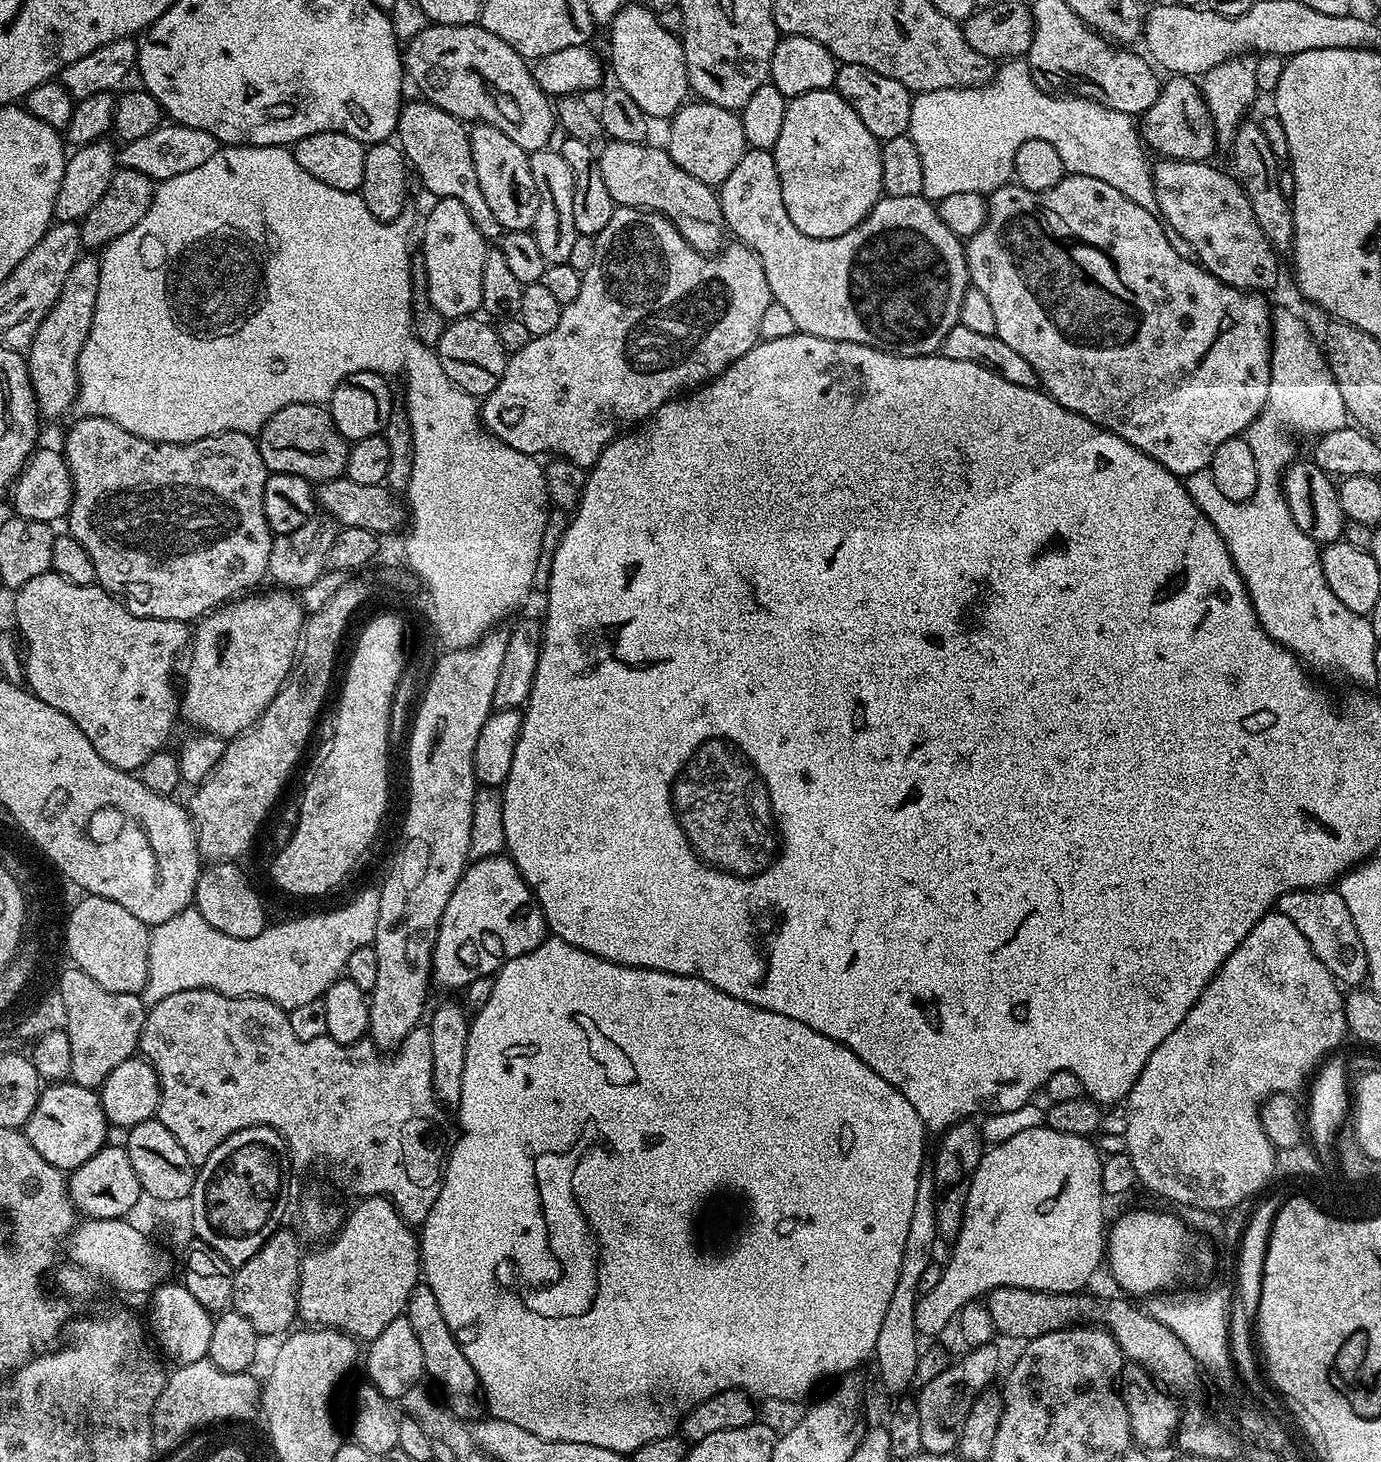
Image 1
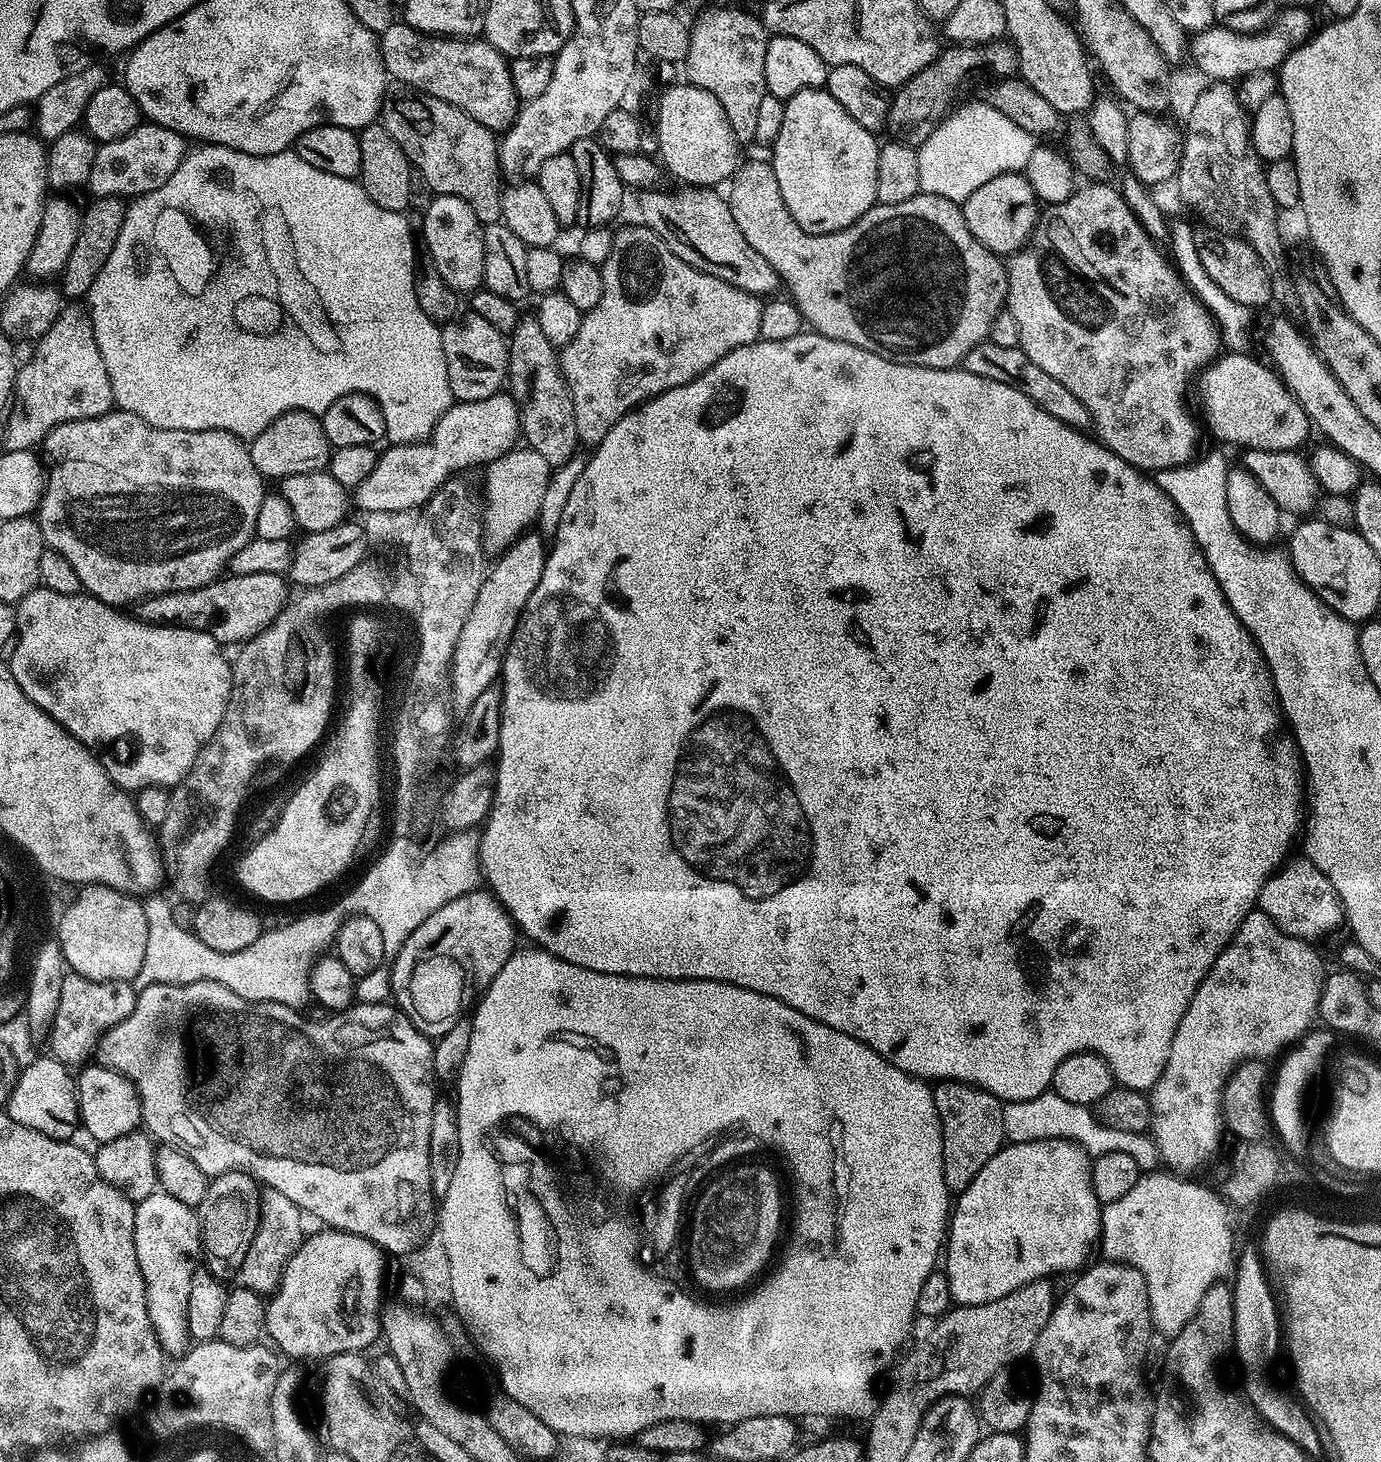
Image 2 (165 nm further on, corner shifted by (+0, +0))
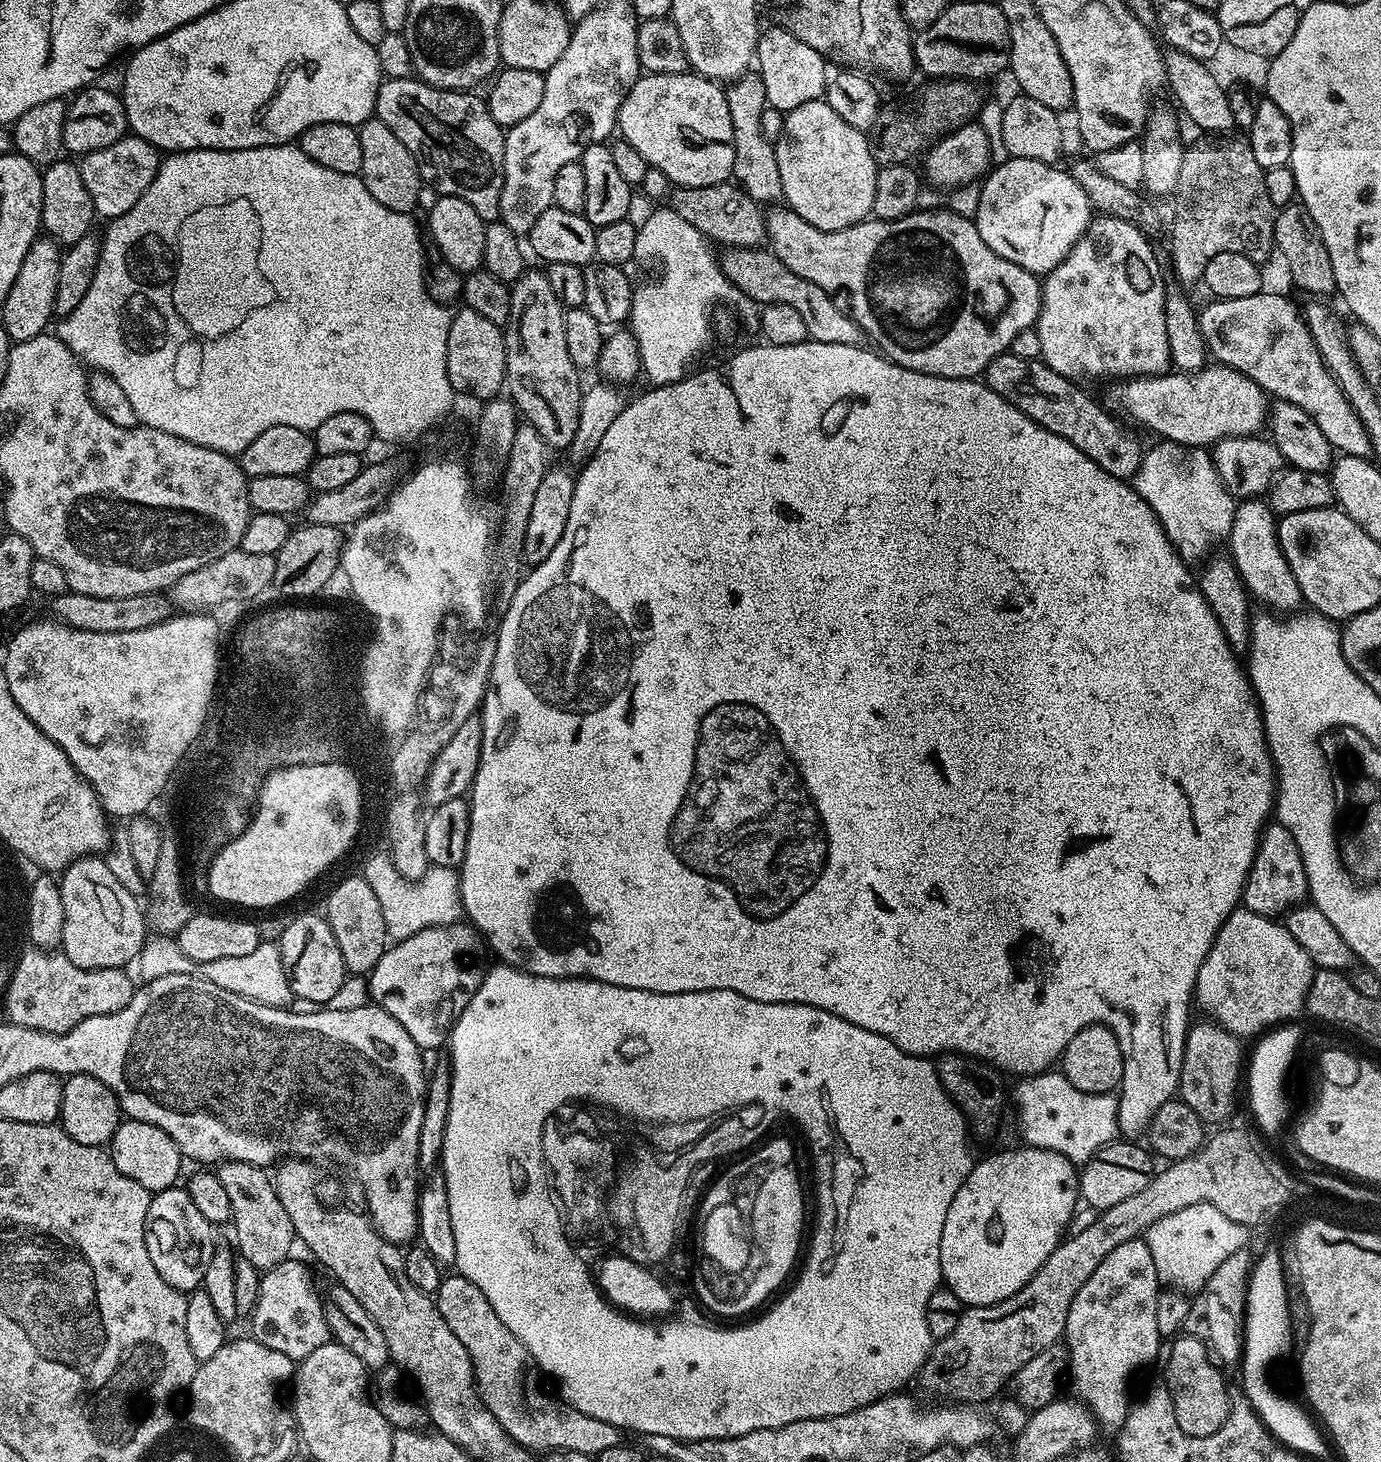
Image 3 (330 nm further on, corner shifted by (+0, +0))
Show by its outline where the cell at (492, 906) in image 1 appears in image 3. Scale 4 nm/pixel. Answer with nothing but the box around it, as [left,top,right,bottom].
[367,922,482,1050]

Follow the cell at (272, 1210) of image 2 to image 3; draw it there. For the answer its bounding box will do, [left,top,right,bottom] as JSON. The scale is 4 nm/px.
[215,1160,298,1270]

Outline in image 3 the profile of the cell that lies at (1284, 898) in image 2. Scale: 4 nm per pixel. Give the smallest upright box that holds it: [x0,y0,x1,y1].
[1243,822,1307,918]

